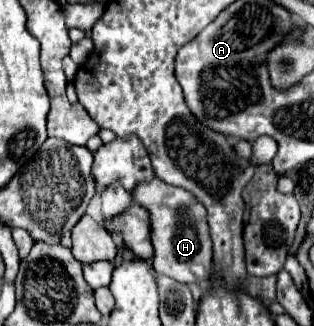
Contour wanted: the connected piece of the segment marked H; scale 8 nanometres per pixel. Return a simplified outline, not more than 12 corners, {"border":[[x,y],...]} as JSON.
{"border":[[155,178],[133,200],[151,220],[153,268],[183,284],[209,278],[207,210]]}

